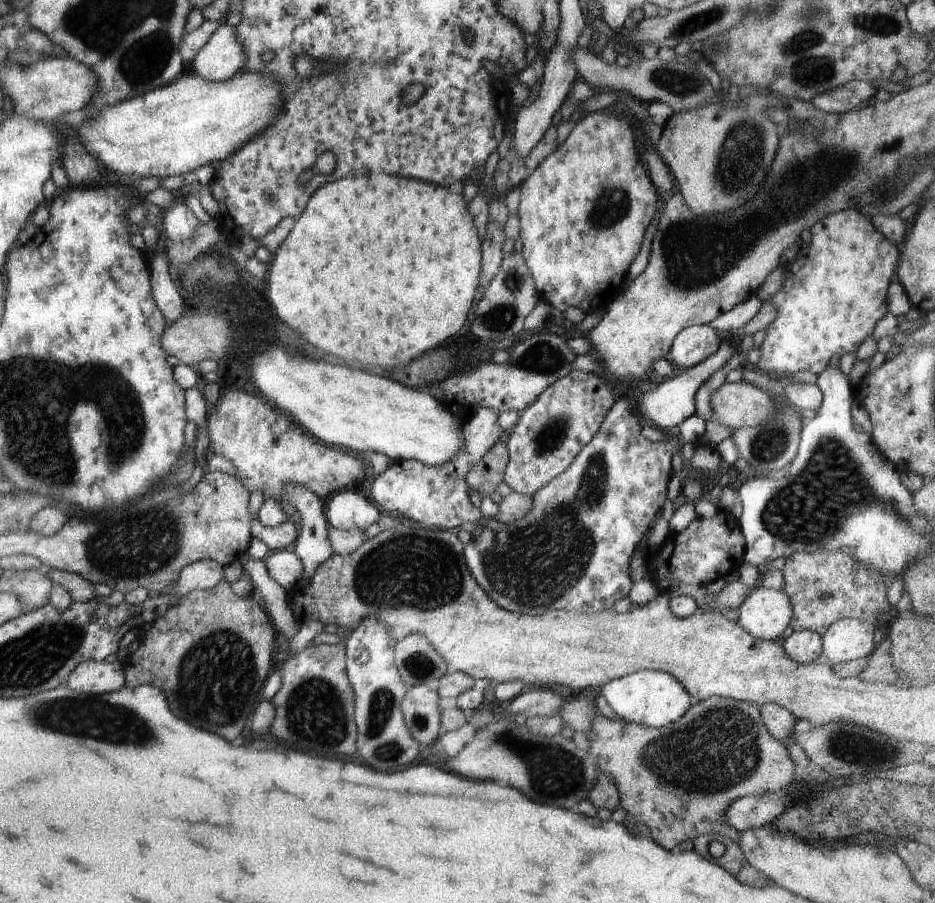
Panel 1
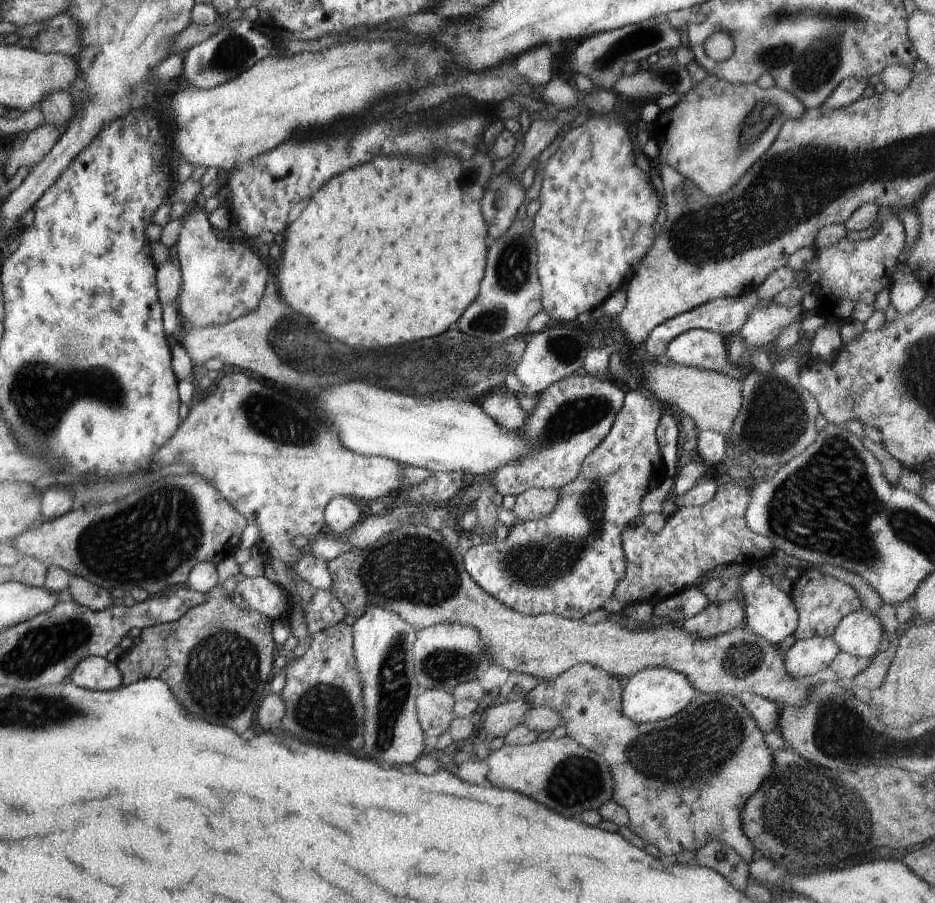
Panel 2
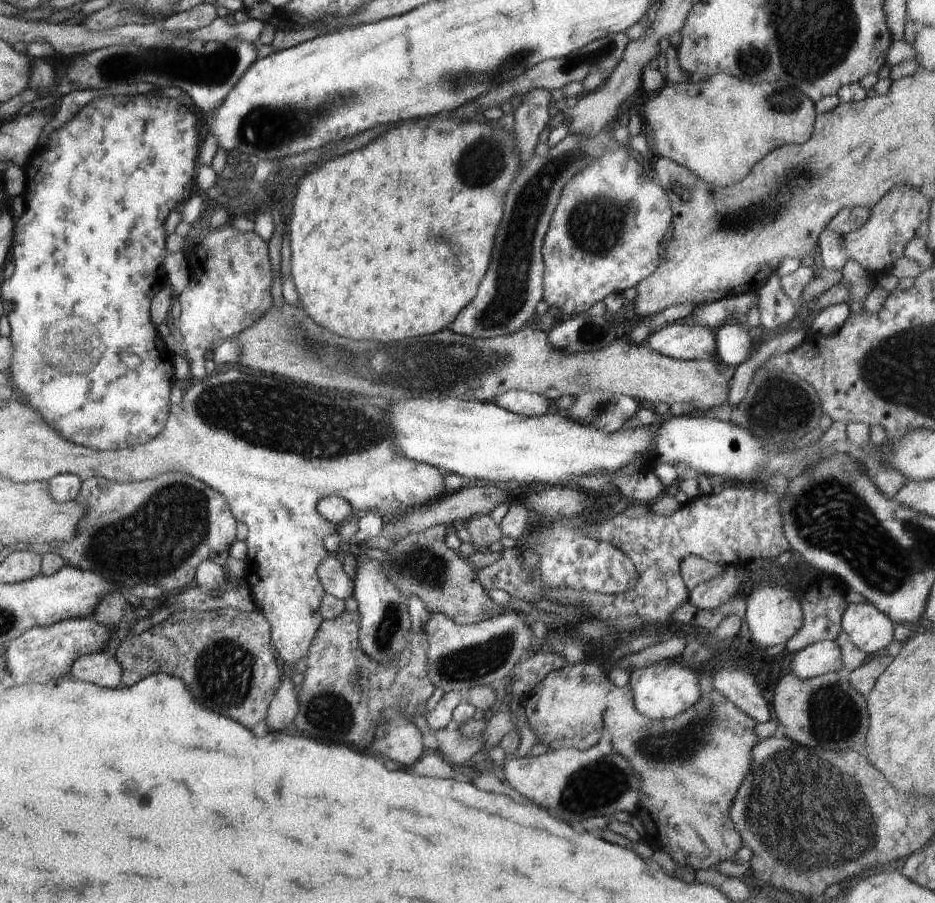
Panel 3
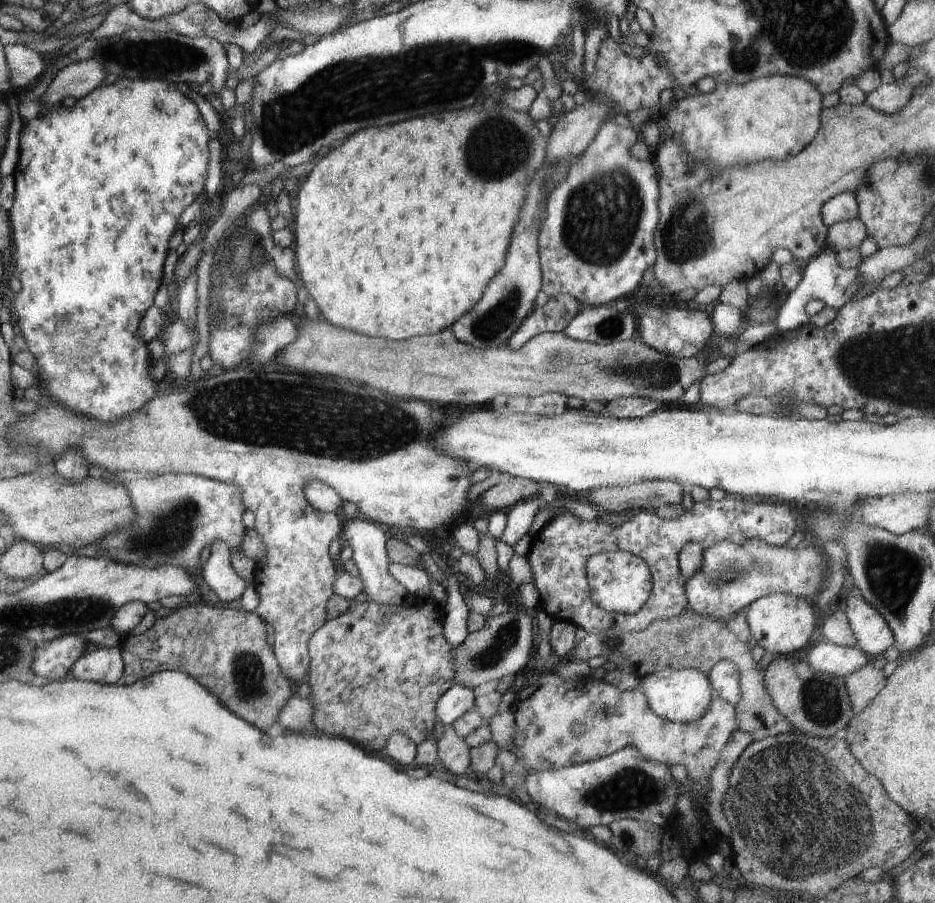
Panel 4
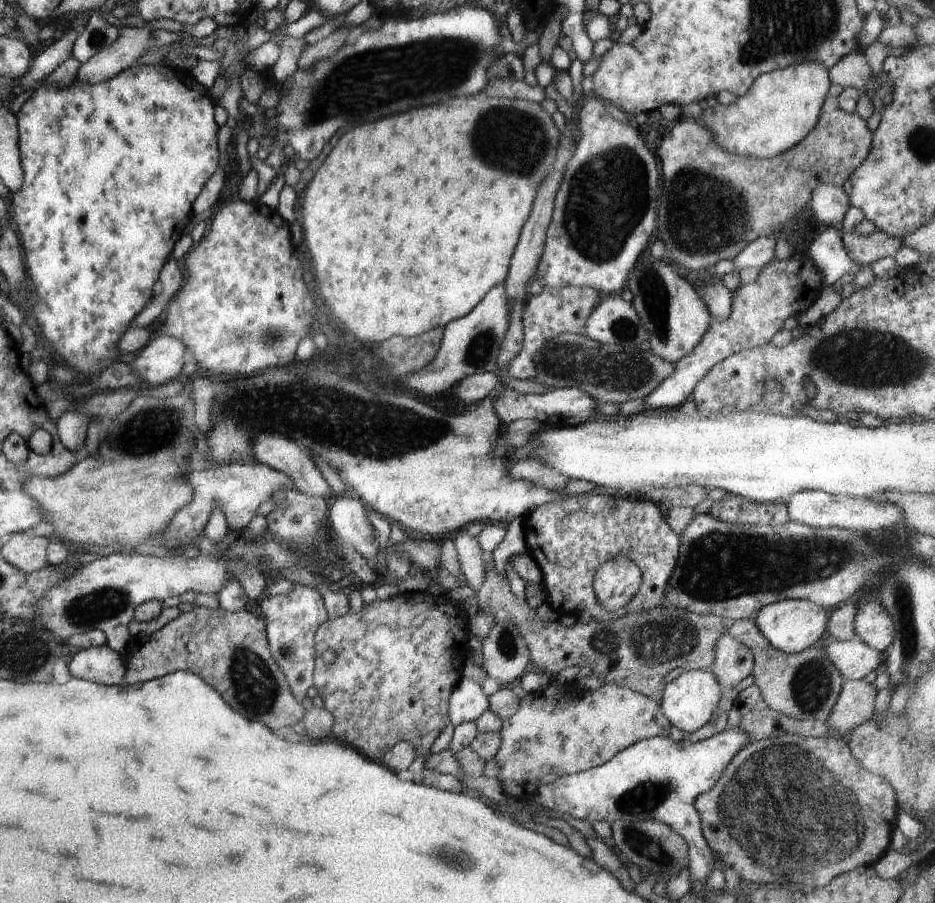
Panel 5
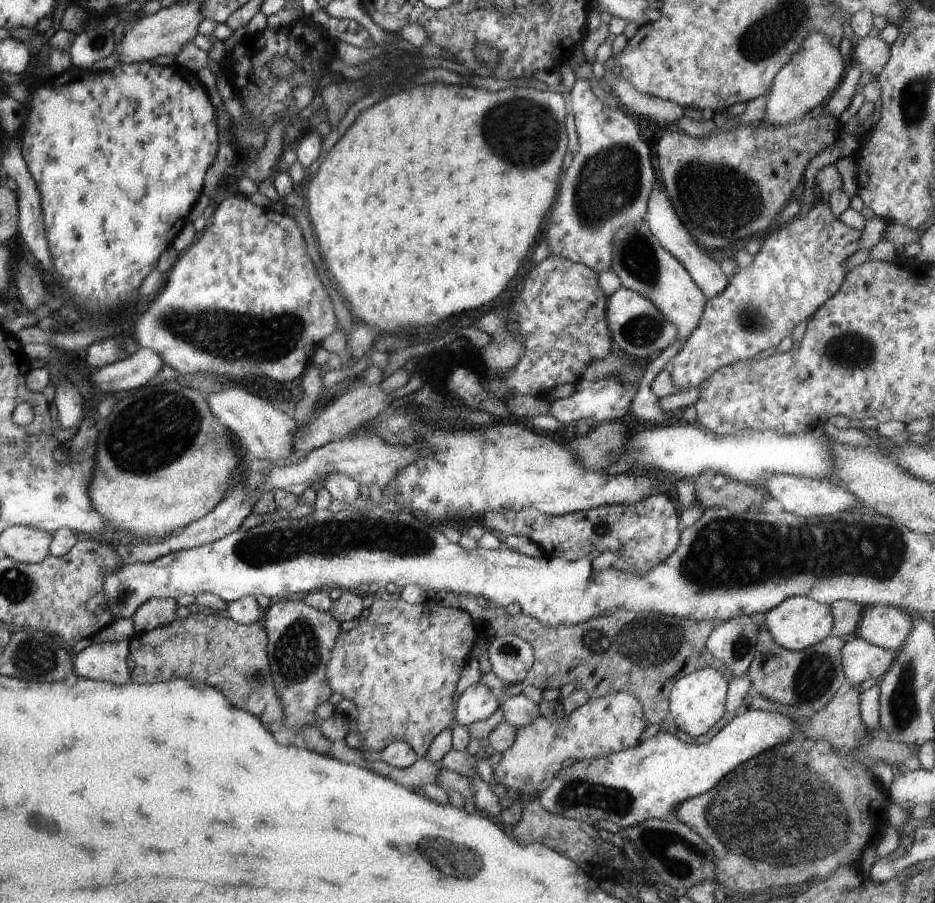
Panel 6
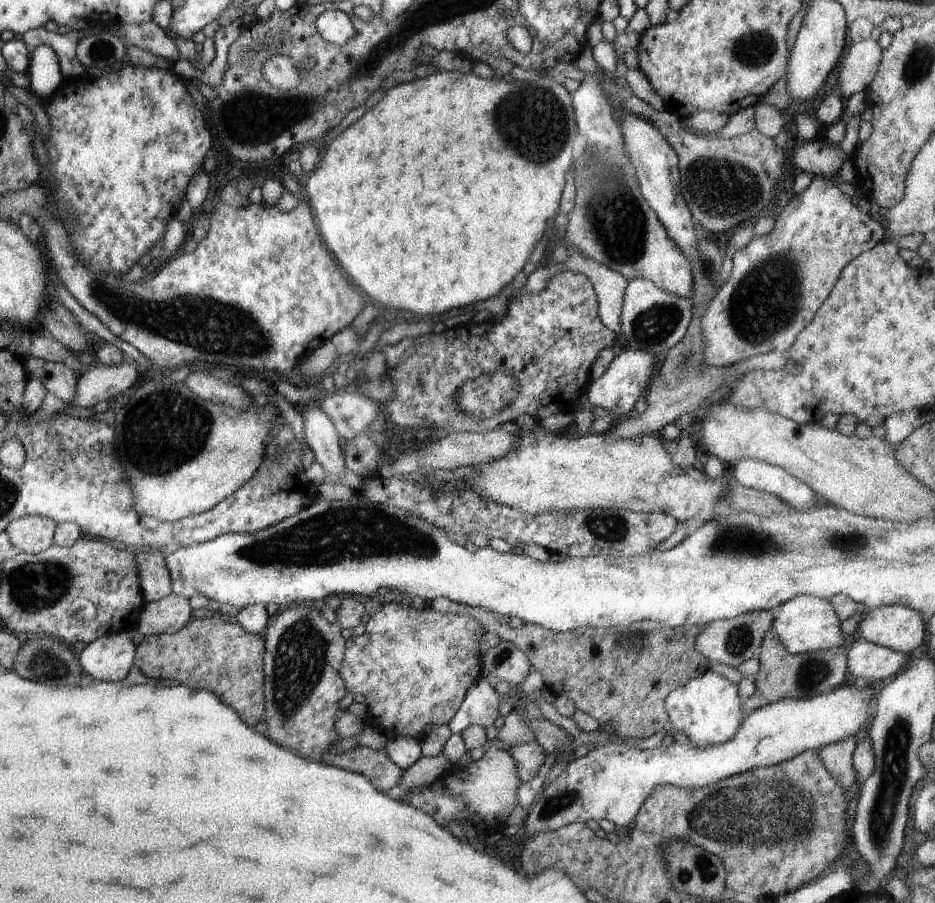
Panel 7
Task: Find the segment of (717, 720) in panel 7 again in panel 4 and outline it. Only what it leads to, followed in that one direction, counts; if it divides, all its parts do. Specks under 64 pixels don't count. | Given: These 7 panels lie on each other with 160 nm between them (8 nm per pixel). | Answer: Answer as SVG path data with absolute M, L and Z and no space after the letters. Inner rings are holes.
M666 669L641 678L640 692L647 696L651 709L660 717L679 723L693 723L702 718L715 696L707 675L698 669Z

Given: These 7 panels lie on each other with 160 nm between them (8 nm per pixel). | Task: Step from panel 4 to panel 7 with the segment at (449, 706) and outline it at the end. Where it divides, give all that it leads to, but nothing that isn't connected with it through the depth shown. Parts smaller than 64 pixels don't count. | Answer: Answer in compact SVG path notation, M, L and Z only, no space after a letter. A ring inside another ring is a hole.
M484 678L478 679L465 694L458 712L447 724L452 735L459 735L469 726L495 726L501 720L498 712L503 697Z

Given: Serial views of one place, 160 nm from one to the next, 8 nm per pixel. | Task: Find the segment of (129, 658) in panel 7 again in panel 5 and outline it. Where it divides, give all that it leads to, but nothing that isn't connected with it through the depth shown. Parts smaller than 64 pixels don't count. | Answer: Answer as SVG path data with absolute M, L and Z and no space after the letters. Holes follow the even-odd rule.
M107 644L82 649L68 664L72 677L86 679L103 685L122 685L126 665L121 654Z

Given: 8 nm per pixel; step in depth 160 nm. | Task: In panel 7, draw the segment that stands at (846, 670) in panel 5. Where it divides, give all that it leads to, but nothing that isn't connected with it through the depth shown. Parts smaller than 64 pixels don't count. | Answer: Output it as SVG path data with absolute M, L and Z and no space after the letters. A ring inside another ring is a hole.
M862 638L845 650L848 674L876 680L892 680L910 662L910 655L883 647Z

